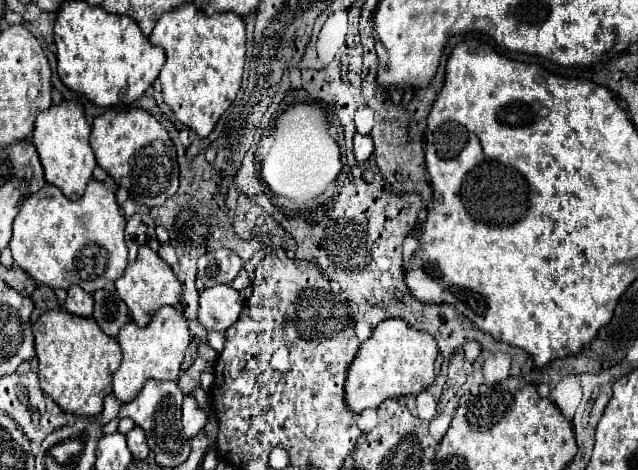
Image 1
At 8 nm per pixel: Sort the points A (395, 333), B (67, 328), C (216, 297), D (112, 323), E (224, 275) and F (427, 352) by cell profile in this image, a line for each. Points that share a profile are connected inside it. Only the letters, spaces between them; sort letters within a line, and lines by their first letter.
A F
B
C
D
E

